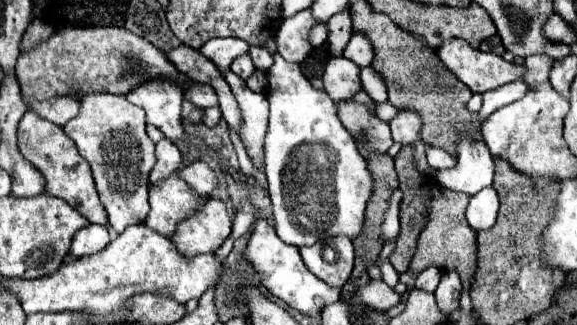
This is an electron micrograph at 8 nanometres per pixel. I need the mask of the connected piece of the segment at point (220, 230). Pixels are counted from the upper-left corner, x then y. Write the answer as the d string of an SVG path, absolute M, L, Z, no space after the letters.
M211 200L203 210L195 212L175 232L175 246L181 254L195 256L215 252L231 234L231 216L221 200Z

